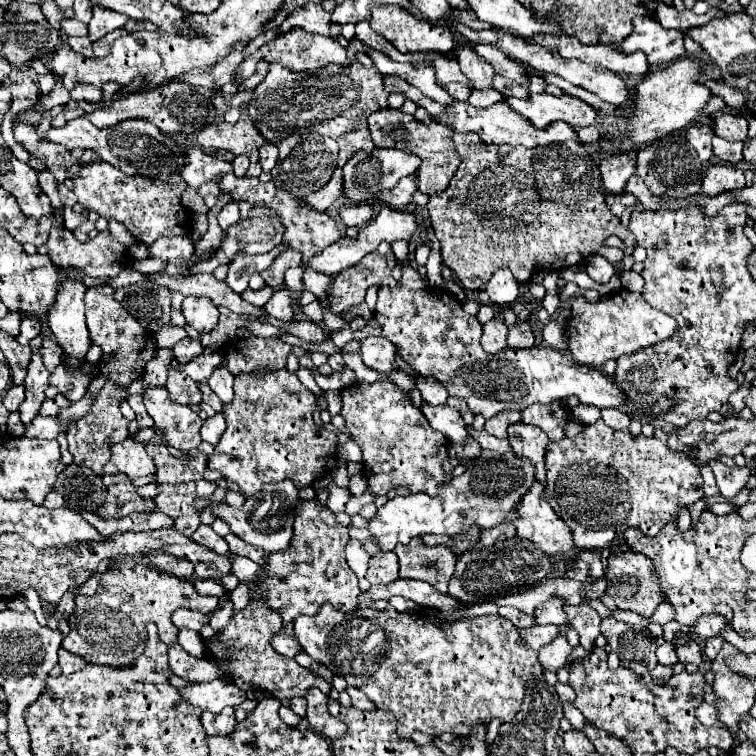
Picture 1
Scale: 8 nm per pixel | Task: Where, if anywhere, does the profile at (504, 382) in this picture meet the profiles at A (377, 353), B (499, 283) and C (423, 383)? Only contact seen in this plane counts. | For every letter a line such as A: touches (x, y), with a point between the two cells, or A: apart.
A: touches (392, 342)
B: apart
C: touches (436, 380)

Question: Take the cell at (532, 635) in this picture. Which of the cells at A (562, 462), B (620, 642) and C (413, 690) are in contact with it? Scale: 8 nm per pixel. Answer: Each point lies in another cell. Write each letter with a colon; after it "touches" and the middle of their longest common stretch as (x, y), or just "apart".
A: apart
B: apart
C: touches (526, 643)

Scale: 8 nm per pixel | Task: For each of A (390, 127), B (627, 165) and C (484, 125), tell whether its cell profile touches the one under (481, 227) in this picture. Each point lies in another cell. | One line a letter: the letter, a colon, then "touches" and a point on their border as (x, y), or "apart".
A: touches (456, 167)
B: touches (599, 173)
C: touches (512, 145)

